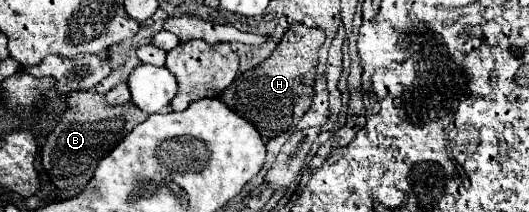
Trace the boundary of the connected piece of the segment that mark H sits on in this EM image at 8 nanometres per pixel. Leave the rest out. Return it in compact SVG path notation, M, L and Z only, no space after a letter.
M292 25L274 53L262 61L258 67L244 71L236 77L236 81L226 87L220 95L220 101L226 103L236 115L244 117L252 123L262 139L272 139L292 127L302 119L304 111L310 109L314 99L314 81L316 81L316 65L318 51L324 43L322 29L308 29L304 25Z

